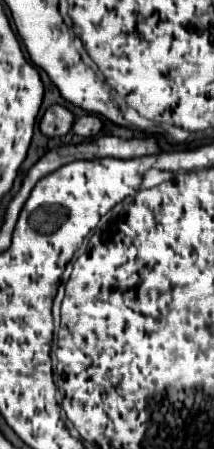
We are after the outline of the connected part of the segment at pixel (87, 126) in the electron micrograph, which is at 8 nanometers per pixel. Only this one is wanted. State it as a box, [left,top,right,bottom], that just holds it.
[71,114,103,138]

